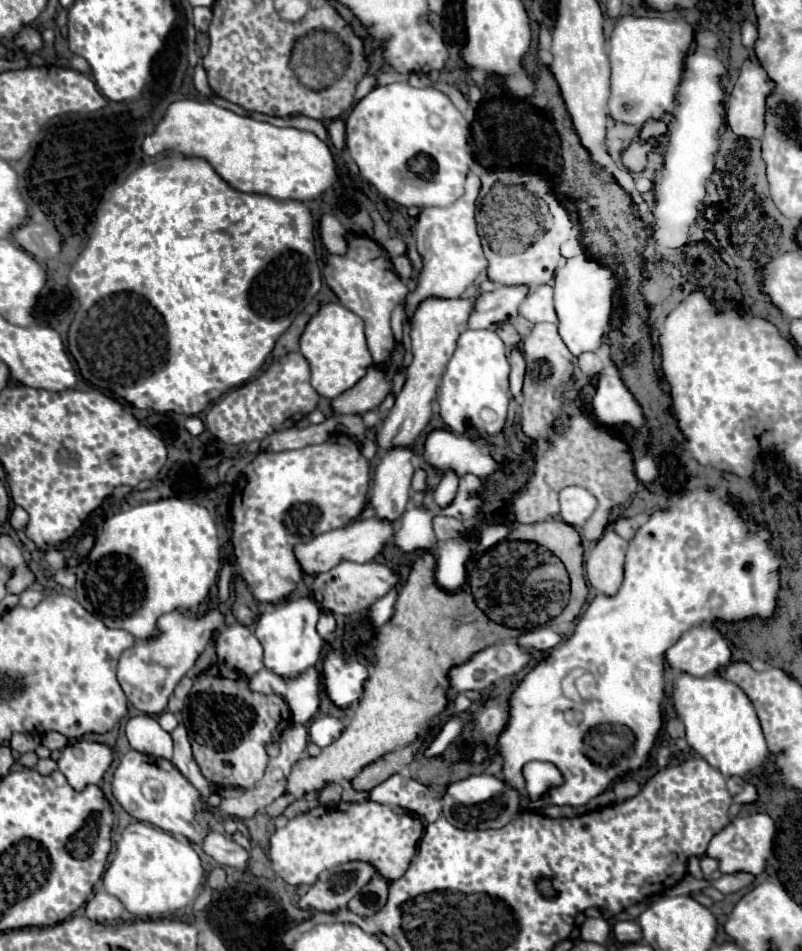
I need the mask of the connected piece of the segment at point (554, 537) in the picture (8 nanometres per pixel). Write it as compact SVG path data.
M553 519L553 521L543 521L543 523L521 525L521 541L541 541L541 545L545 545L545 549L549 549L551 553L557 553L557 557L563 561L563 565L569 573L569 579L571 579L571 599L569 599L567 607L563 609L563 613L557 617L557 625L575 621L575 617L581 613L581 607L589 593L585 577L583 577L583 547L581 547L579 533L571 525L565 525L563 521Z

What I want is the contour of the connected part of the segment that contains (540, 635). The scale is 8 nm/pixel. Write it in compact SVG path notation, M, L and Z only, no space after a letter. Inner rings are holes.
M539 627L539 629L533 629L533 631L525 633L525 635L521 635L519 645L525 647L525 649L547 651L547 649L553 649L559 641L561 641L561 635L555 629L551 629L551 627Z

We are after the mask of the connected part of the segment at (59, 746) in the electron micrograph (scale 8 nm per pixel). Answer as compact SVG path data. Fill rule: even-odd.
M50 731L42 736L42 744L53 751L62 750L67 745L69 745L70 742L64 735L61 735L55 731Z

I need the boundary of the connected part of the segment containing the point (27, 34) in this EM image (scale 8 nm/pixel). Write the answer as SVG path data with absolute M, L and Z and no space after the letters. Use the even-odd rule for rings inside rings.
M25 27L25 29L15 37L15 45L17 45L19 49L25 49L27 53L35 53L35 51L39 51L39 49L43 47L43 37L41 37L41 33L39 33L37 29Z

